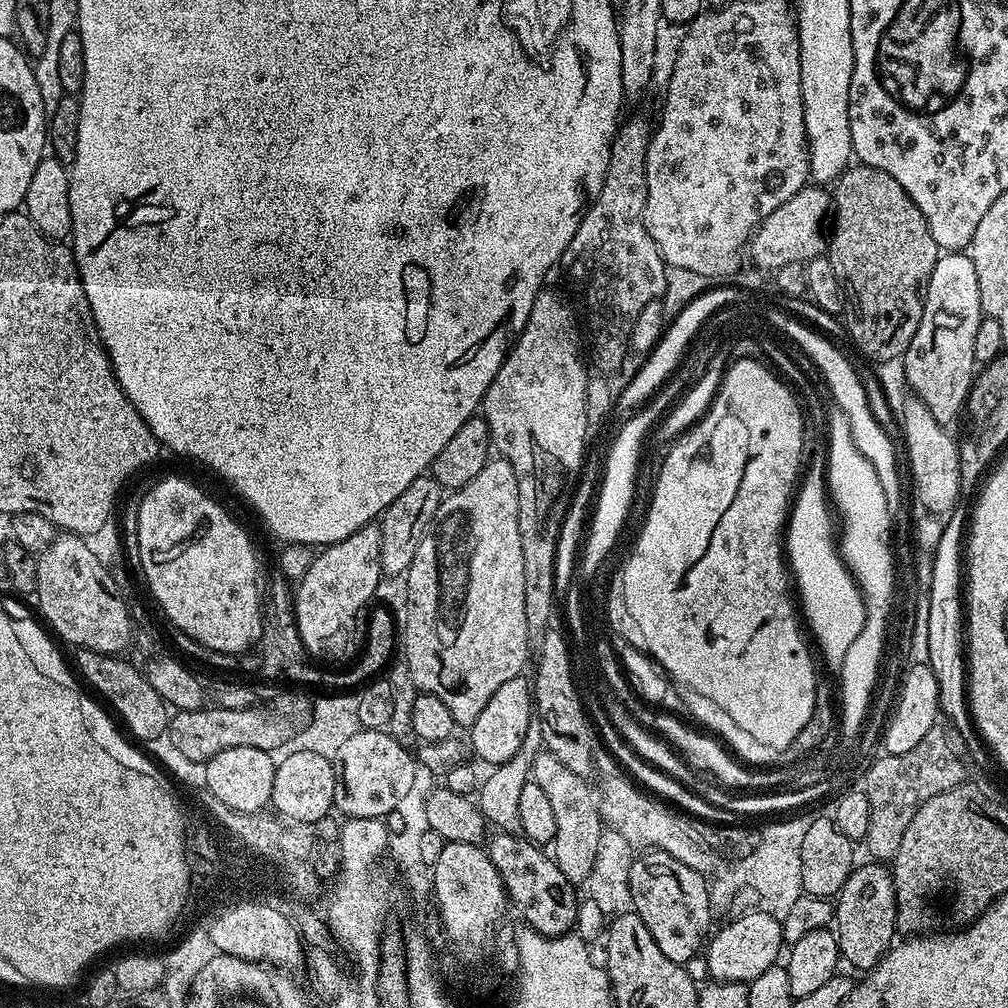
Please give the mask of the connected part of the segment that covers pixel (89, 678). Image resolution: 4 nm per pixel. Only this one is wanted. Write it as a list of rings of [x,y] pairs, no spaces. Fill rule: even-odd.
[[[77,648],[74,655],[76,655],[74,668],[82,677],[82,680],[82,675],[84,675],[85,681],[83,680],[83,683],[85,685],[88,683],[89,686],[87,685],[87,687],[89,689],[97,688],[104,695],[105,701],[103,700],[103,703],[115,713],[129,737],[135,738],[137,741],[156,740],[159,736],[161,739],[167,733],[170,719],[169,705],[165,704],[163,698],[158,694],[158,690],[154,690],[154,686],[150,686],[147,675],[141,669],[139,672],[134,665],[120,660],[124,658],[107,652]]]

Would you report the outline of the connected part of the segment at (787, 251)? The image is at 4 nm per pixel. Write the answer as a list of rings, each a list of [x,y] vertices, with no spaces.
[[[806,186],[798,190],[794,198],[782,202],[782,206],[778,206],[774,214],[765,218],[752,233],[752,238],[746,245],[747,255],[752,255],[752,260],[758,267],[770,270],[777,270],[790,262],[807,264],[825,251],[826,221],[832,207],[832,197],[827,187]]]

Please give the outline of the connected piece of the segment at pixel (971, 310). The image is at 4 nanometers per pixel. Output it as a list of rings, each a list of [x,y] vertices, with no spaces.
[[[963,251],[941,255],[928,279],[922,322],[918,322],[918,330],[910,346],[904,351],[902,365],[904,364],[904,376],[908,379],[909,386],[916,391],[913,392],[915,399],[923,402],[930,410],[930,414],[934,414],[934,418],[938,418],[942,425],[947,425],[948,420],[954,419],[959,412],[961,415],[965,407],[974,373],[978,368],[974,358],[974,338],[978,334],[978,322],[983,316],[982,302],[978,294],[978,274],[974,274],[972,259]]]

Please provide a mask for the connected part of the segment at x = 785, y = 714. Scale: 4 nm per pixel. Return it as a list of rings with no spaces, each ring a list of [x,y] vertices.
[[[740,360],[727,366],[707,412],[696,421],[686,438],[678,442],[676,452],[671,452],[658,467],[656,479],[651,485],[652,501],[648,504],[648,513],[644,512],[642,516],[642,532],[635,537],[636,545],[633,546],[632,553],[624,564],[624,573],[620,576],[620,588],[624,591],[624,608],[628,611],[629,618],[636,623],[641,636],[639,639],[648,655],[677,685],[685,689],[688,687],[690,691],[697,692],[702,699],[717,704],[754,743],[761,744],[764,748],[773,748],[776,752],[782,751],[783,748],[791,749],[798,738],[798,730],[802,730],[810,714],[814,714],[818,679],[816,664],[808,653],[808,644],[804,641],[803,634],[800,633],[801,621],[798,619],[798,608],[794,603],[794,592],[790,587],[786,544],[782,539],[786,532],[790,501],[793,499],[798,477],[802,472],[802,461],[806,456],[804,416],[800,413],[800,404],[794,397],[796,396],[792,388],[767,363],[759,360]]]

